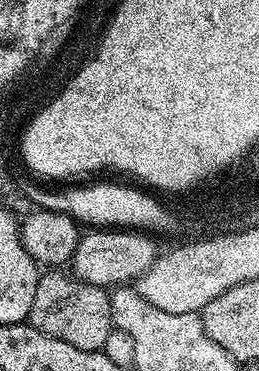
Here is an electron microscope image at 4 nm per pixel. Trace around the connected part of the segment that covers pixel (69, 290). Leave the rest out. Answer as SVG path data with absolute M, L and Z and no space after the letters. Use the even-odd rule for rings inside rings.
M66 270L43 271L38 278L36 298L32 302L28 323L52 338L60 338L60 342L68 342L68 346L76 346L76 350L100 352L104 342L108 342L108 334L112 334L115 327L110 305L110 292L100 286L92 286Z

